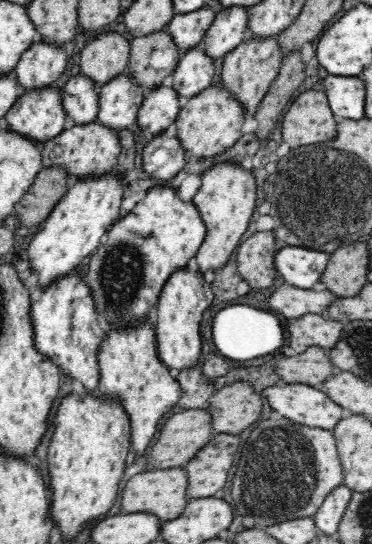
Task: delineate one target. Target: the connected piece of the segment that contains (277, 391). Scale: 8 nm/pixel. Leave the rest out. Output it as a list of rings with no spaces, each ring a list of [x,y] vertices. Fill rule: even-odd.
[[[307,384],[271,386],[263,396],[275,412],[305,426],[333,430],[343,418],[343,408],[337,406],[325,392]]]

